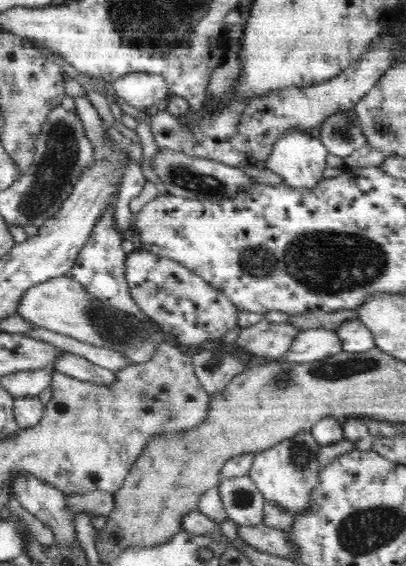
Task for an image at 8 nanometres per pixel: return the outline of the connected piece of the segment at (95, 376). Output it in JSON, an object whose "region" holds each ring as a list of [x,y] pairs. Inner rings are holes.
{"region":[[[61,351],[62,355],[56,359],[53,372],[59,372],[84,383],[95,385],[112,385],[116,381],[116,373],[88,361],[80,355],[69,351]]]}

